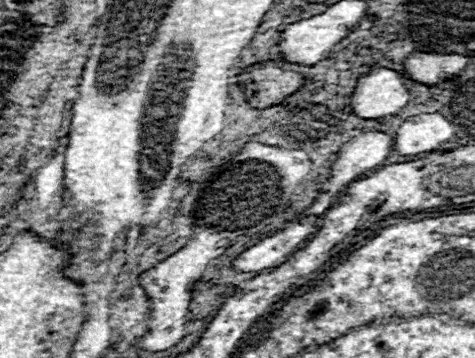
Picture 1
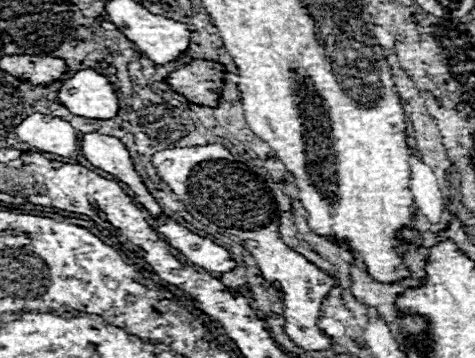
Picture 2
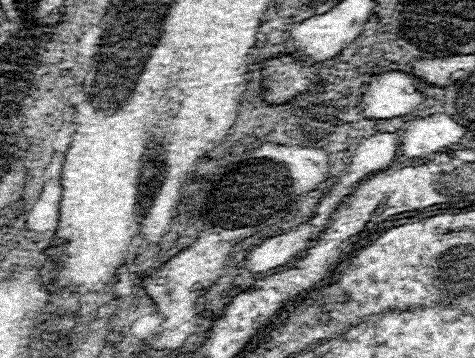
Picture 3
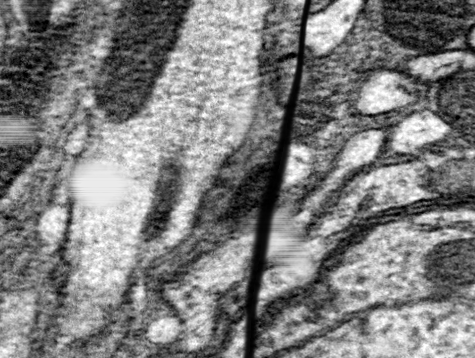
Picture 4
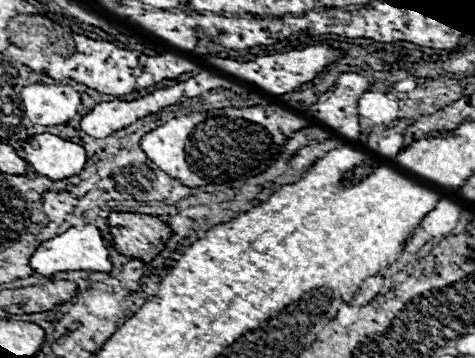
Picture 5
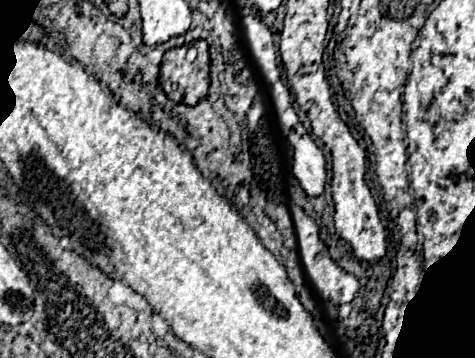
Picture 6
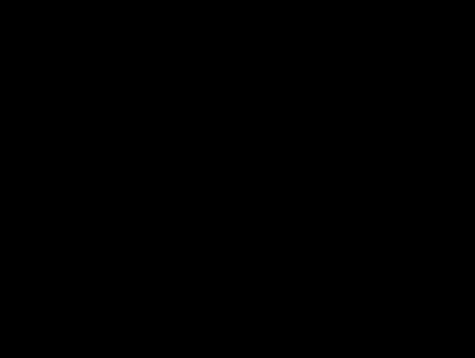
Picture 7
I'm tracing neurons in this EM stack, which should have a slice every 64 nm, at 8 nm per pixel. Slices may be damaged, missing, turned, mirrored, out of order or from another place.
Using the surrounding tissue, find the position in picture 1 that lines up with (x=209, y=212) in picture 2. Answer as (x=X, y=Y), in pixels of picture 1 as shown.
(x=265, y=212)

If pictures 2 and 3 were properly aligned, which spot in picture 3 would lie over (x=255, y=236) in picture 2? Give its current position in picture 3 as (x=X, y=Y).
(x=219, y=236)

